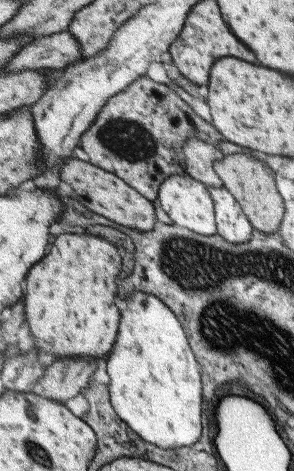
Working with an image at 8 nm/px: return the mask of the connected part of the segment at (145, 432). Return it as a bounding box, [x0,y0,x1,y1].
[106,290,202,450]

